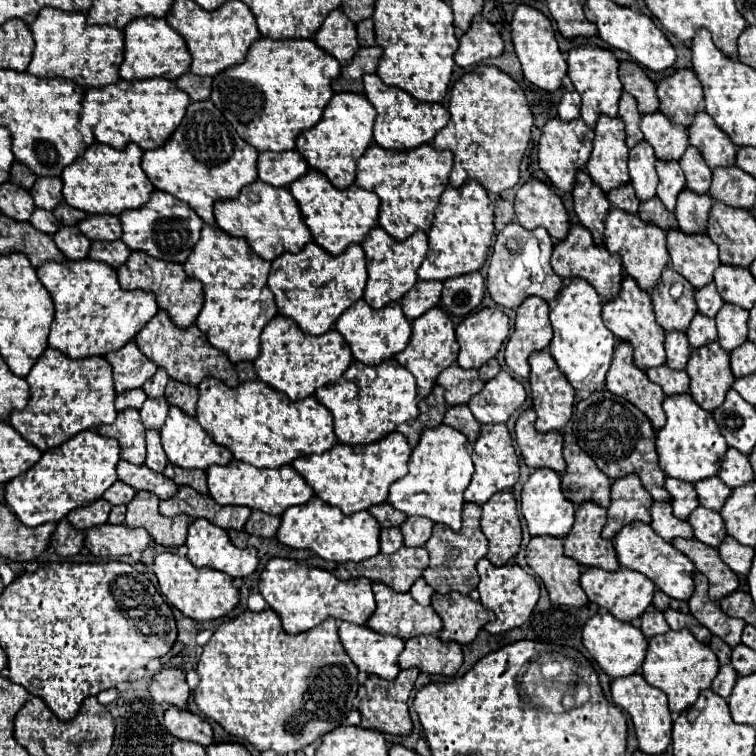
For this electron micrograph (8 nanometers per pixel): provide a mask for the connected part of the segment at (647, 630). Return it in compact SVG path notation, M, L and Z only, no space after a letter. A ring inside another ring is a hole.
M649 607L643 615L641 615L641 631L643 635L649 639L653 635L661 635L661 633L667 633L669 631L669 625L663 617L661 611L657 611L655 607Z

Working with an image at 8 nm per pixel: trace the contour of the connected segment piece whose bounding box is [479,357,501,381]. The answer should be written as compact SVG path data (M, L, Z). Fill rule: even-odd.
M493 357L489 363L485 363L485 365L479 369L479 375L481 375L481 379L483 379L483 381L489 381L489 379L491 379L491 377L495 377L499 371L501 371L501 367L499 367L497 359Z

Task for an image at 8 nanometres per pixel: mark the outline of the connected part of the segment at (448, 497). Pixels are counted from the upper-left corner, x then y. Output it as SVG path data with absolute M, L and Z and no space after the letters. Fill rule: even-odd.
M449 425L425 429L419 445L411 453L409 473L391 485L387 501L405 515L421 515L457 531L461 527L461 509L465 503L463 491L467 489L475 469L471 451L473 445L465 439L465 435Z

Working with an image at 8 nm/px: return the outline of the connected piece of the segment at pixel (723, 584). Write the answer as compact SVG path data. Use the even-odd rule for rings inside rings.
M673 539L671 543L693 561L697 571L701 571L709 579L709 599L713 599L715 603L739 587L737 575L721 561L717 549L697 539Z

